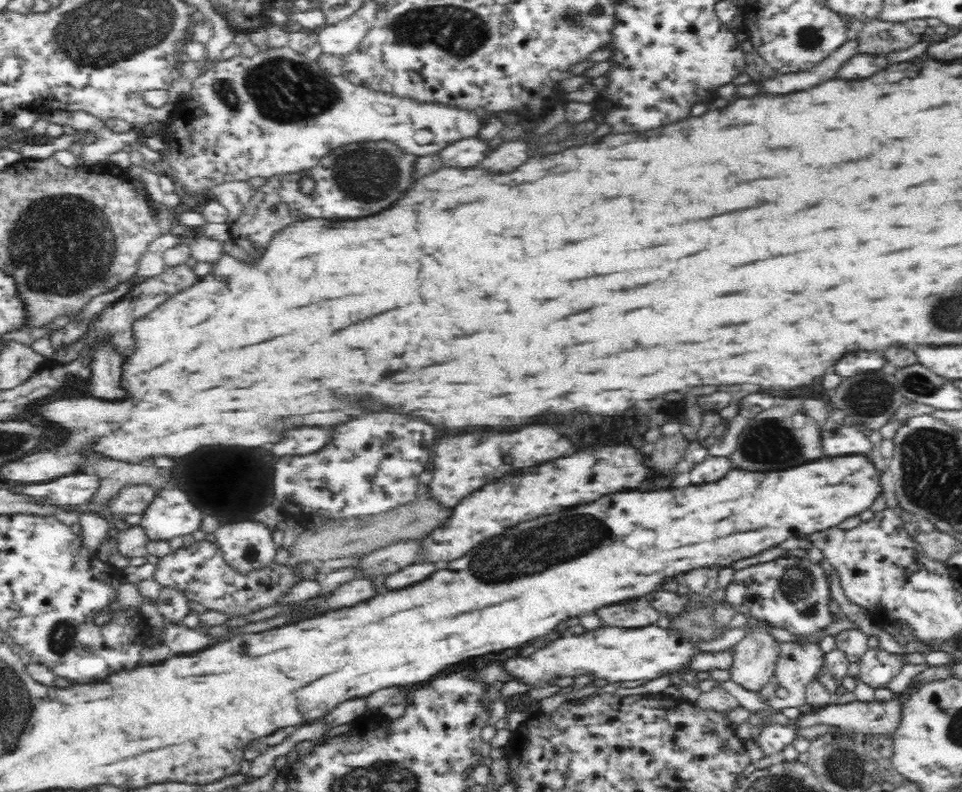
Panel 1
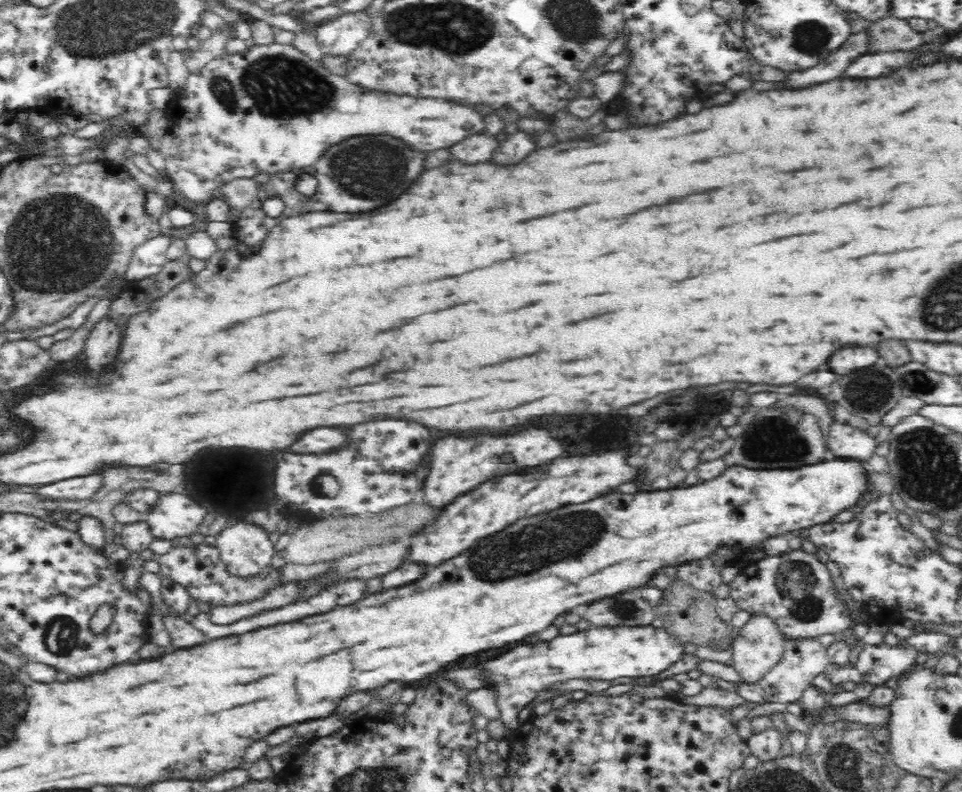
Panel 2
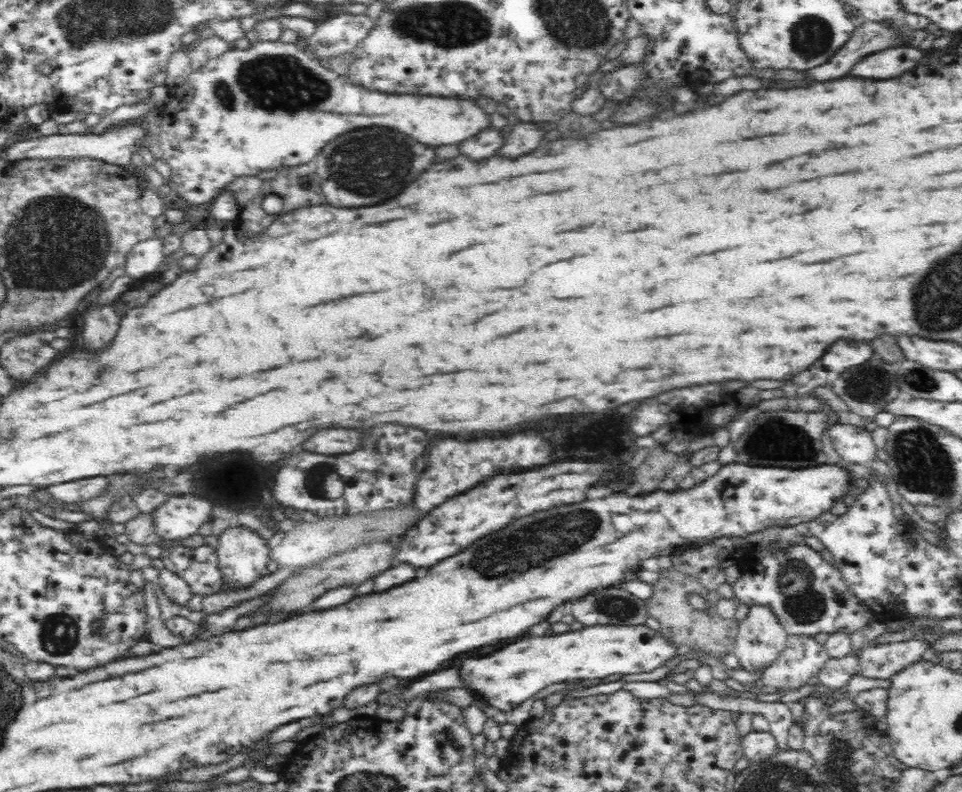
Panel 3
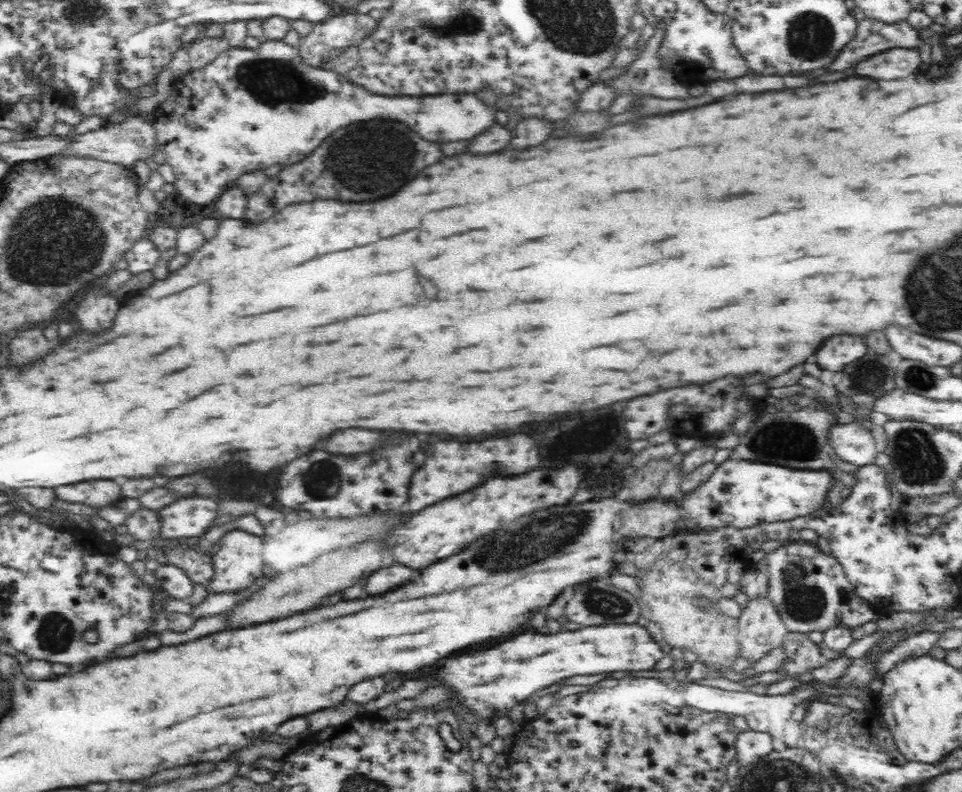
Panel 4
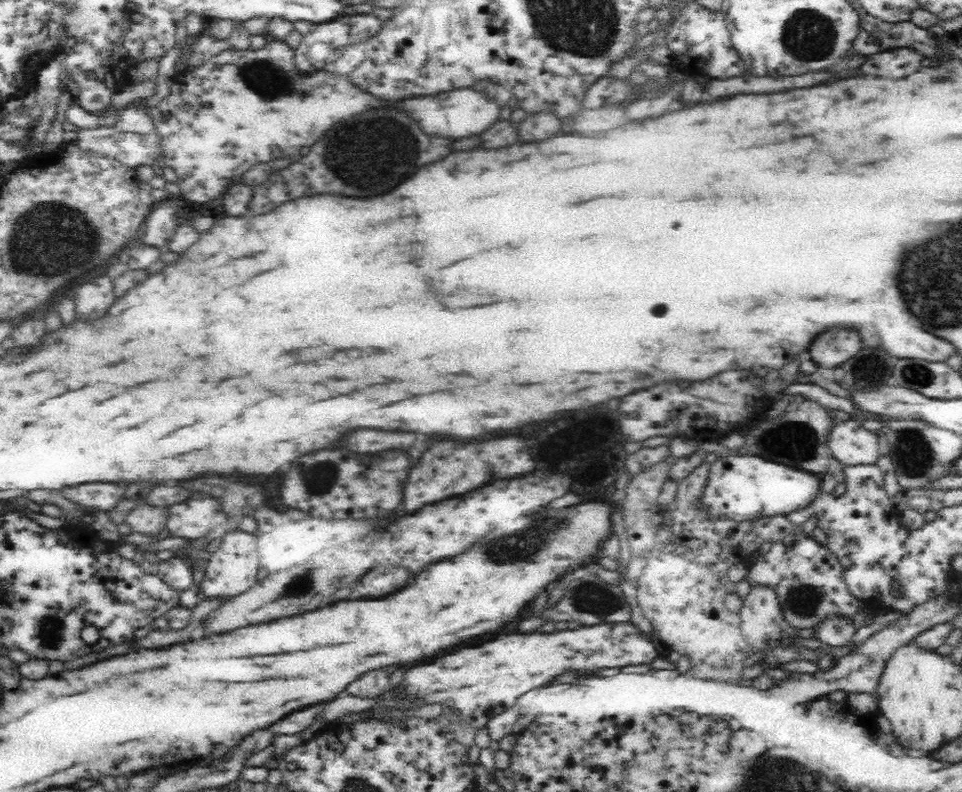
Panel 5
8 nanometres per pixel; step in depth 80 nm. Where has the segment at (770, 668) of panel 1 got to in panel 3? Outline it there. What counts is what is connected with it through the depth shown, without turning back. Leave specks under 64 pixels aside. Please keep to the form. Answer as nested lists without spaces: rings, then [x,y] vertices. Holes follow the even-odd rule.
[[[752,605],[749,607],[746,618],[738,621],[738,624],[734,654],[739,659],[741,668],[759,676],[772,663],[776,662],[777,656],[786,648],[789,634],[768,605]]]

